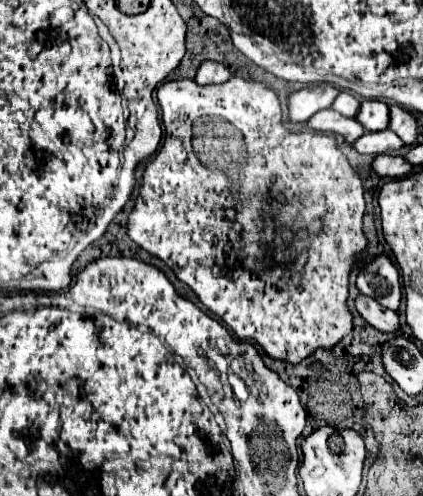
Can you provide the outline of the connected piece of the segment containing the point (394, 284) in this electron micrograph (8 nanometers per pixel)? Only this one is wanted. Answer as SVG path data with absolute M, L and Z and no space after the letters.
M380 255L374 261L366 263L356 279L356 285L362 295L376 299L382 307L392 311L400 309L400 273L386 255Z

